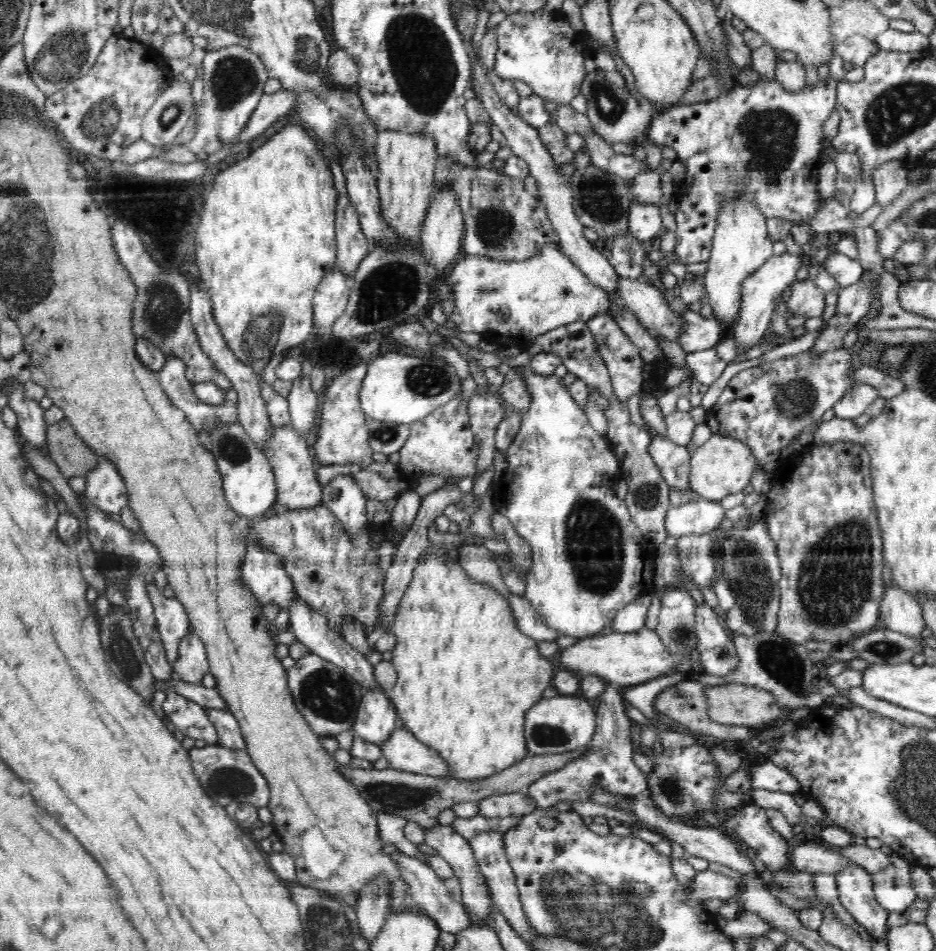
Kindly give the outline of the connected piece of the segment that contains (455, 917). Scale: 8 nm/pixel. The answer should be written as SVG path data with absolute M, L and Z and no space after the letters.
M400 851L390 854L390 857L398 865L402 873L402 879L408 884L409 894L407 895L407 903L414 910L422 911L422 914L436 921L440 931L450 934L462 933L471 926L473 919L466 911L466 908L462 903L454 902L446 889L446 885L444 885L444 881L434 872L430 865L422 863L422 861L416 858L410 858Z

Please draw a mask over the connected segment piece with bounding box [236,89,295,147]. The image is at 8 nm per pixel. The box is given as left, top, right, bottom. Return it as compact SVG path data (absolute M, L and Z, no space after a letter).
M278 90L272 94L264 93L254 109L247 125L240 132L236 146L240 147L259 136L270 128L280 116L293 110L295 105L295 92L293 90Z

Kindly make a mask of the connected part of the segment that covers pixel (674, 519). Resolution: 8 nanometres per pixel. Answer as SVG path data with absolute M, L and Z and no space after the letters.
M696 498L694 501L667 510L664 526L667 536L675 539L690 534L706 534L724 520L724 507L719 501Z

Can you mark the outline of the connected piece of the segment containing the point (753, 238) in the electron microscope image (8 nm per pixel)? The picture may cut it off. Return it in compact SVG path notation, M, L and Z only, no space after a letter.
M742 196L739 200L730 200L720 206L718 226L716 226L707 271L704 273L705 290L713 316L723 325L733 324L740 316L742 304L742 282L758 270L772 255L772 240L766 229L767 220L751 196Z

